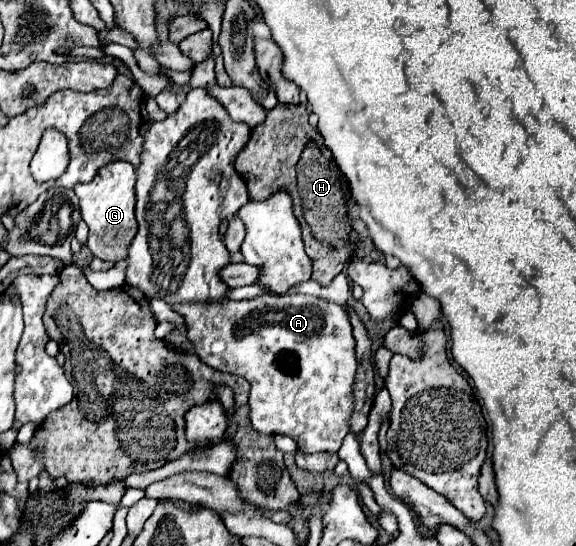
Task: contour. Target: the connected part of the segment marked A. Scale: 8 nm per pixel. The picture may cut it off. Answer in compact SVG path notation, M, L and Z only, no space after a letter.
M265 294L255 300L239 300L239 302L229 302L229 304L187 304L187 308L175 308L175 312L183 314L189 328L191 336L189 340L197 348L197 356L211 368L229 372L235 376L243 376L251 382L251 394L249 394L249 404L251 404L251 424L255 424L257 432L261 434L287 434L295 438L299 444L299 452L337 452L343 444L345 434L349 432L349 418L355 408L355 372L357 372L357 358L355 358L355 340L351 334L351 322L347 318L347 312L343 306L335 302L327 302L323 298L307 296L307 294L293 294L293 296L281 296L281 294Z

